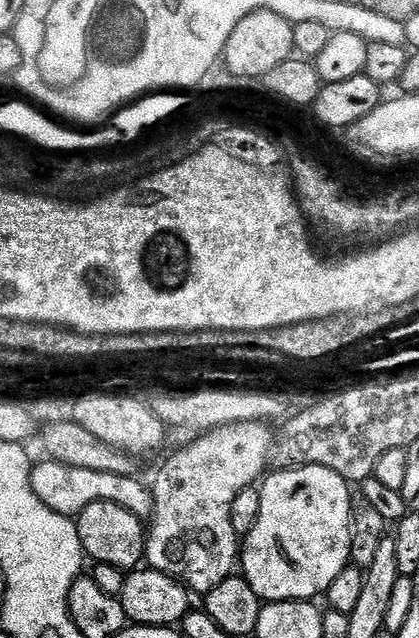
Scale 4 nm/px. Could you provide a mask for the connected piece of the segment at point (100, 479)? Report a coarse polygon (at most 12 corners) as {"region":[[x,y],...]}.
{"region":[[65,463],[32,468],[34,493],[75,517],[98,501],[151,516],[147,482]]}

